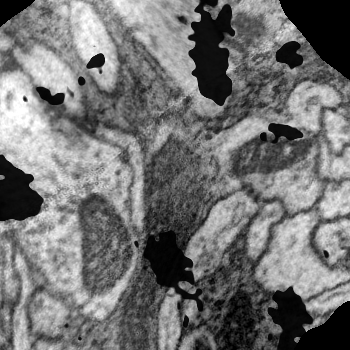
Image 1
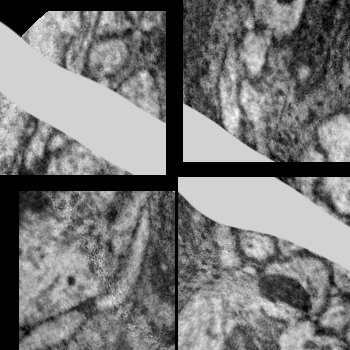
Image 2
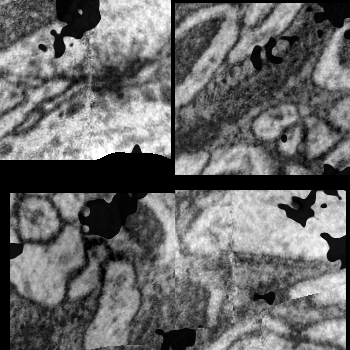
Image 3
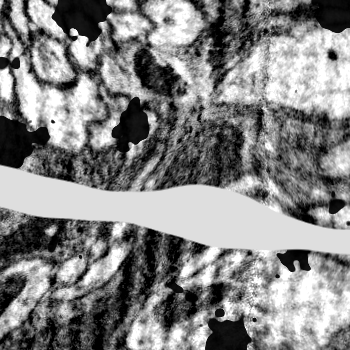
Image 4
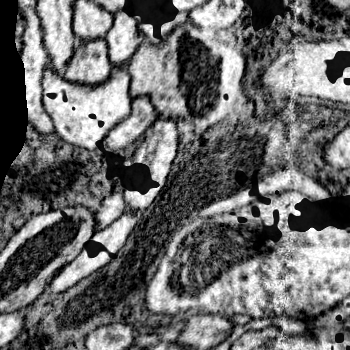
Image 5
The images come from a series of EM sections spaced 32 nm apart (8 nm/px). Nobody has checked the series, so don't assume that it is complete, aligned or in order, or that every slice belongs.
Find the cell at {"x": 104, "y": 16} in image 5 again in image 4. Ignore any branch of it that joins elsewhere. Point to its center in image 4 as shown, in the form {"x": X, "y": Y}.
{"x": 43, "y": 18}

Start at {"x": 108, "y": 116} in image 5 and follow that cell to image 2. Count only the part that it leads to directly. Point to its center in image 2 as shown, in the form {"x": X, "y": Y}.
{"x": 349, "y": 144}

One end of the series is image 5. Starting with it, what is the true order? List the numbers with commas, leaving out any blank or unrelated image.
5, 1, 3, 4, 2

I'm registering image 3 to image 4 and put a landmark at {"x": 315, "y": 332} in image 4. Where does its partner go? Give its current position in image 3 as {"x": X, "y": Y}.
{"x": 154, "y": 32}

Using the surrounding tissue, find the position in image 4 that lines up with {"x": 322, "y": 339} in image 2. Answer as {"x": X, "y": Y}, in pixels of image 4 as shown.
{"x": 148, "y": 16}

